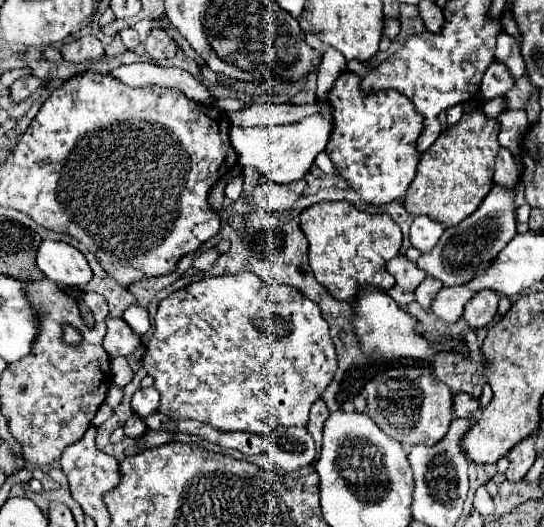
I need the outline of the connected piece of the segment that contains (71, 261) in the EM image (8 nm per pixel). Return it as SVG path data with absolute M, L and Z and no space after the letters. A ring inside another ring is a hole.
M43 241L37 249L37 267L57 285L85 287L91 281L91 267L81 251L61 241Z

